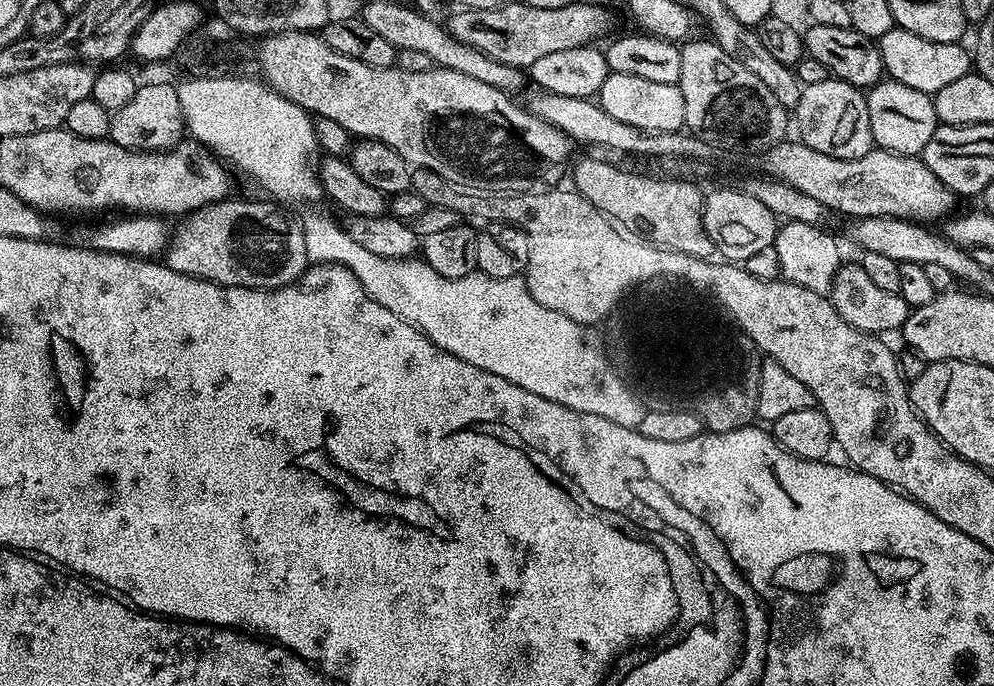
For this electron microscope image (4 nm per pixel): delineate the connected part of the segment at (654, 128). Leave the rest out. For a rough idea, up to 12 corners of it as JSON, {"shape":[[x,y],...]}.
{"shape":[[612,72],[601,110],[640,132],[685,127],[675,83]]}

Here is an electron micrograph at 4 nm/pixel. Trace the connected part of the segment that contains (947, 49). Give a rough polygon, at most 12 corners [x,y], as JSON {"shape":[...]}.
{"shape":[[893,27],[878,39],[895,83],[934,96],[969,75],[959,44]]}

